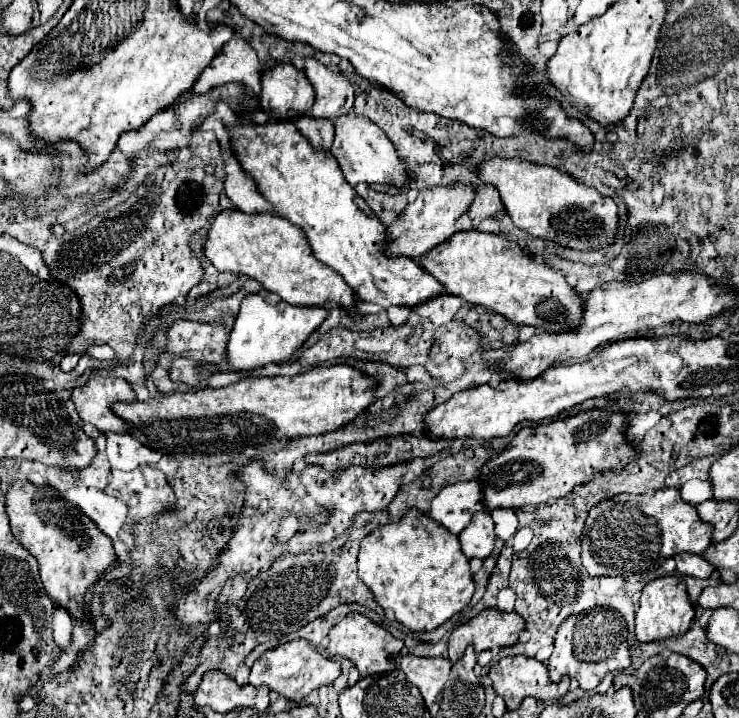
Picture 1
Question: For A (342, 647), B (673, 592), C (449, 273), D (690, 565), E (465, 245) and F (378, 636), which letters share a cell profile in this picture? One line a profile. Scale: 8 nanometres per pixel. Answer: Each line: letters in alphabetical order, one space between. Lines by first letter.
A F
B
C E
D

